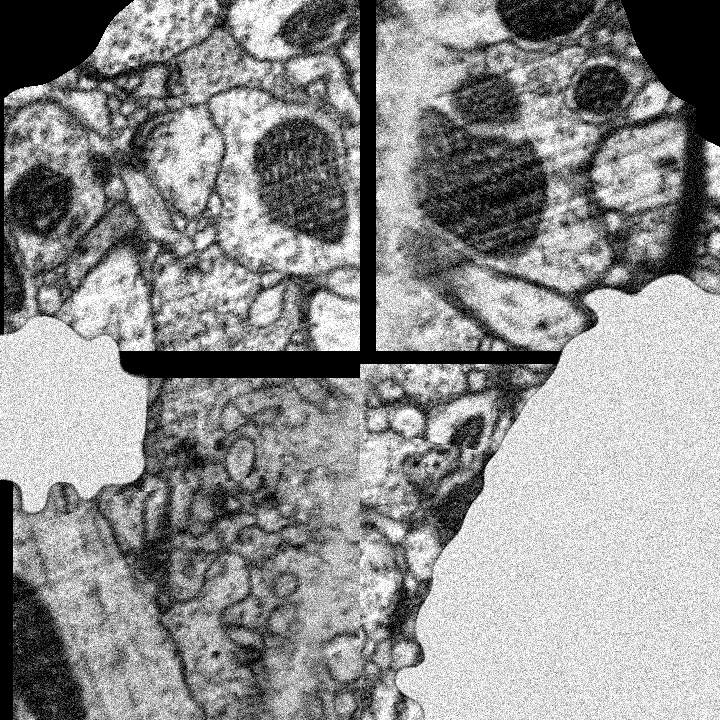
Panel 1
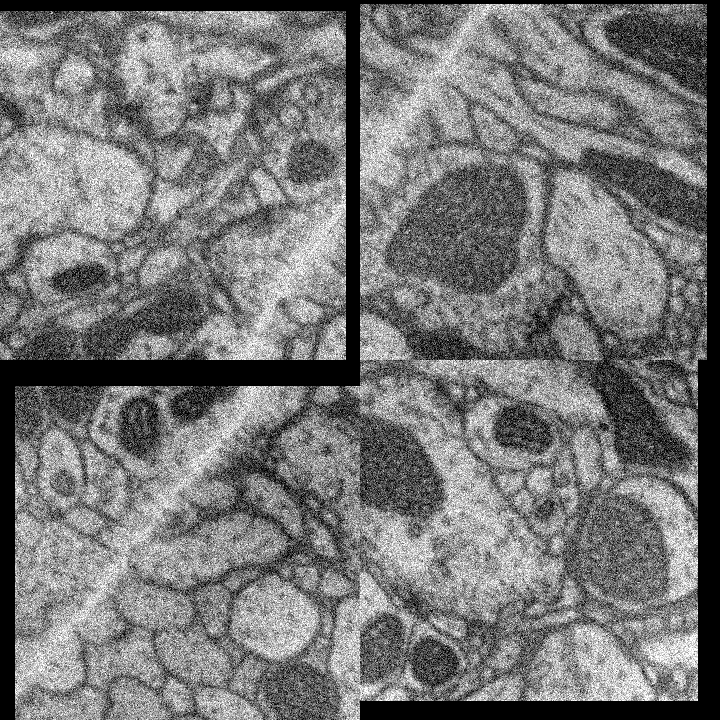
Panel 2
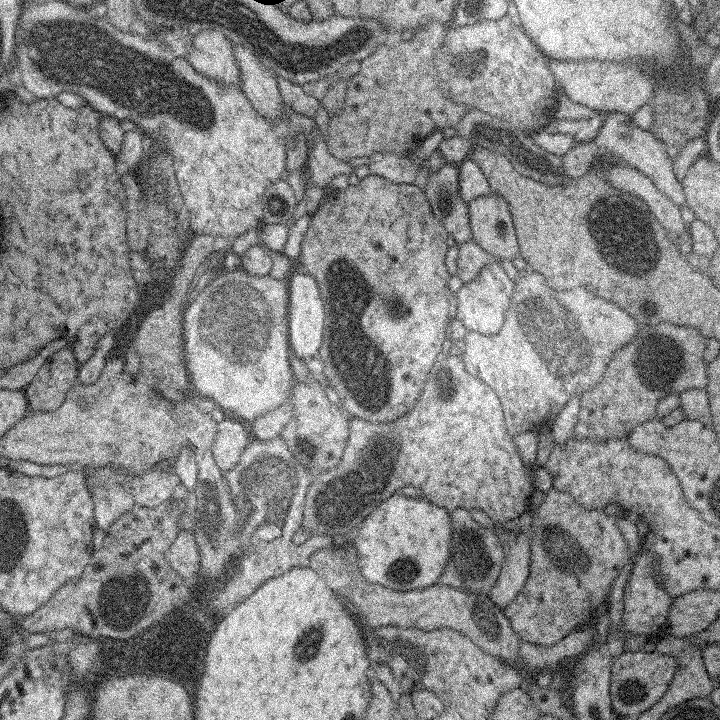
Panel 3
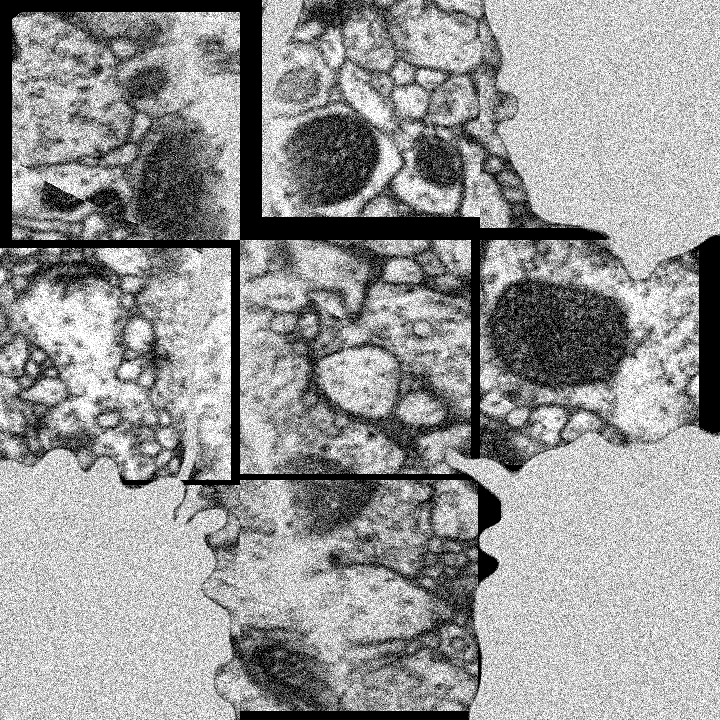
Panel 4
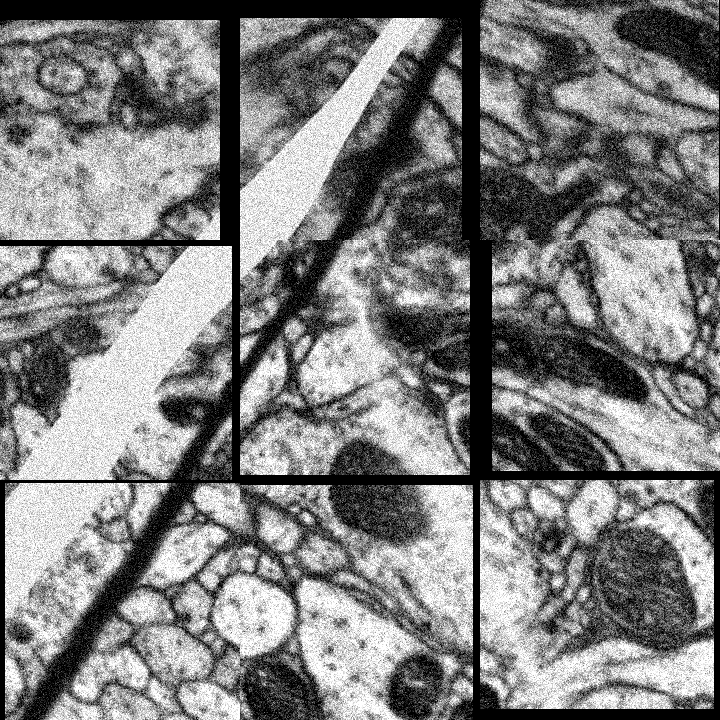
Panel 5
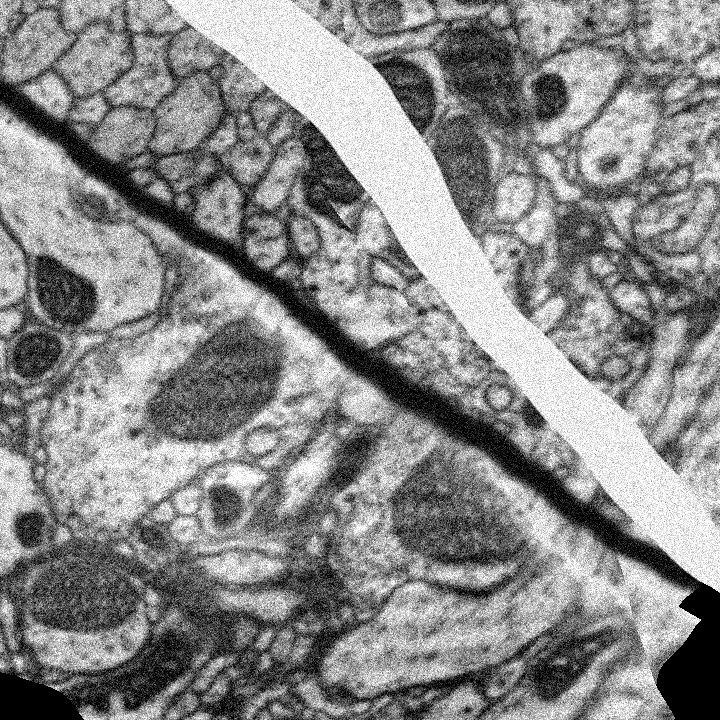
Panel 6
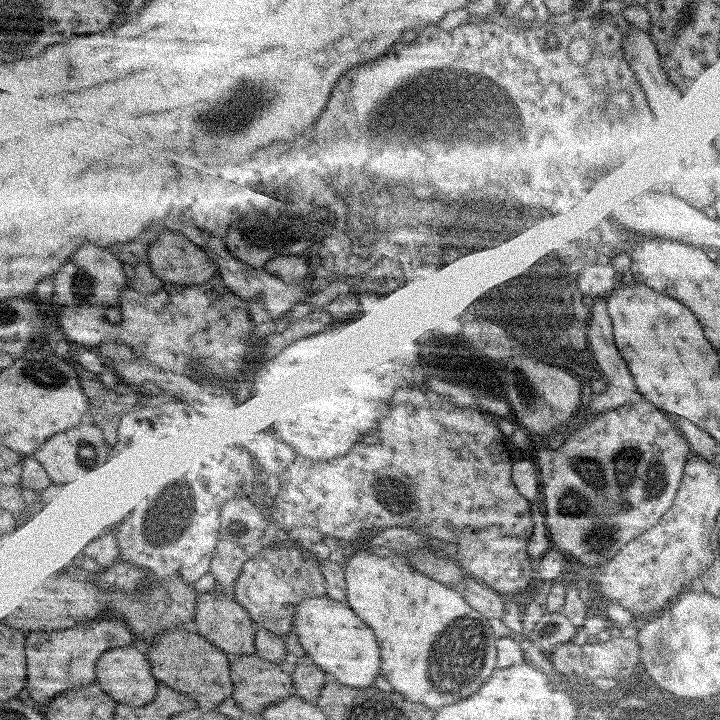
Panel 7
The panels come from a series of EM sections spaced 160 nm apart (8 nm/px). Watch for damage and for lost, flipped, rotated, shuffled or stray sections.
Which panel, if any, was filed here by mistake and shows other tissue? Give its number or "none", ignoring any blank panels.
3

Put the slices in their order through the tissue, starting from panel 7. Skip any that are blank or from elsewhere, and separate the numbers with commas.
7, 5, 2, 6, 4, 1

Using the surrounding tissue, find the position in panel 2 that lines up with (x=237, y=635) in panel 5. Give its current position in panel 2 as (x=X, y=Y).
(x=263, y=644)

